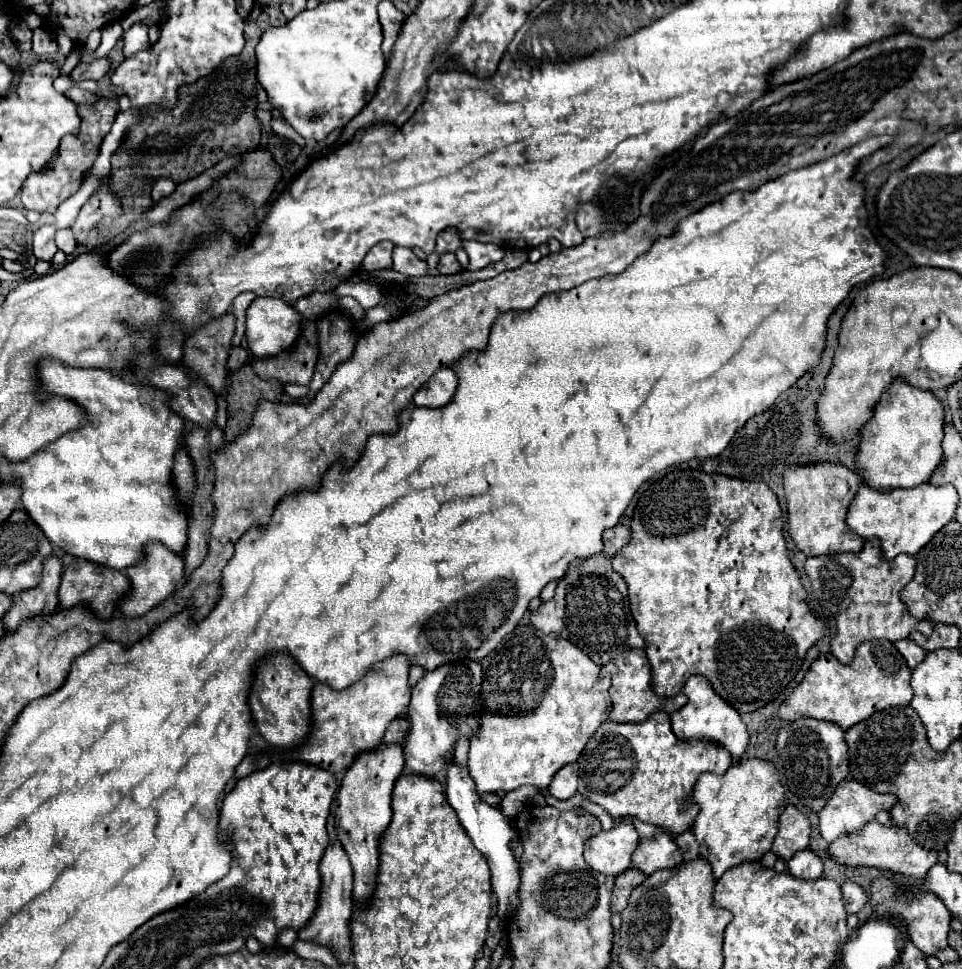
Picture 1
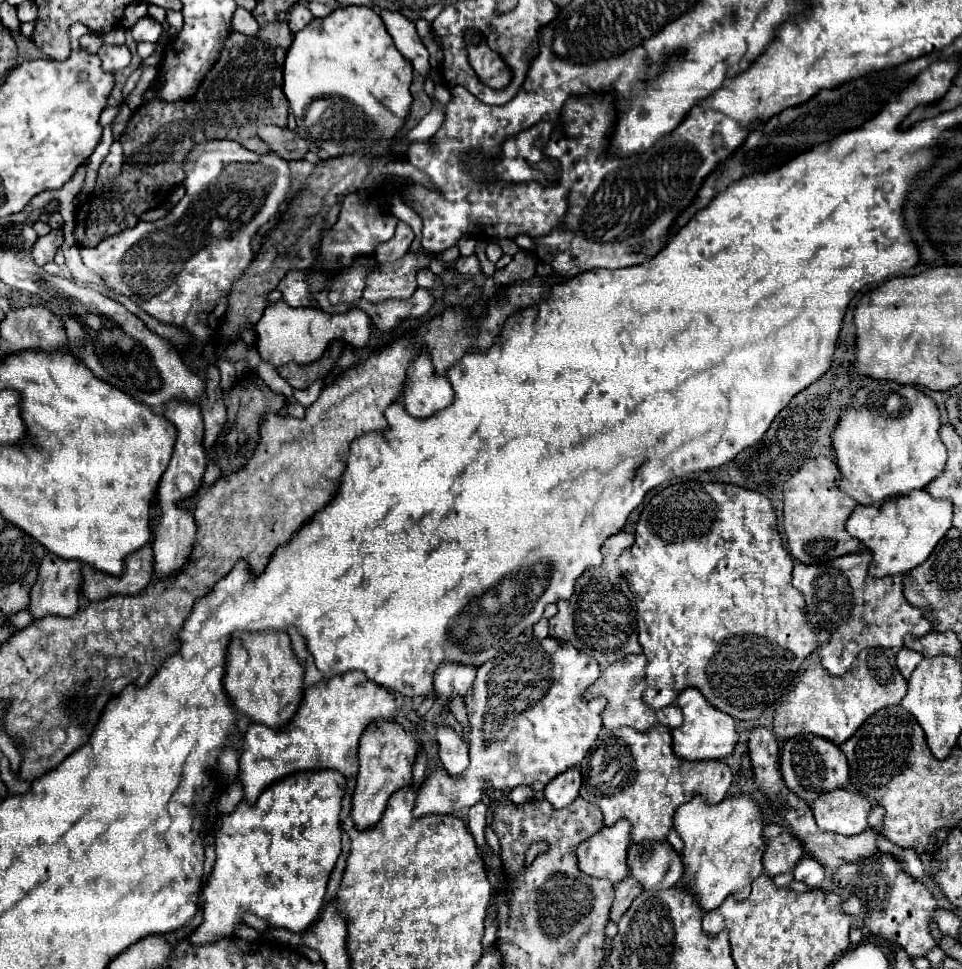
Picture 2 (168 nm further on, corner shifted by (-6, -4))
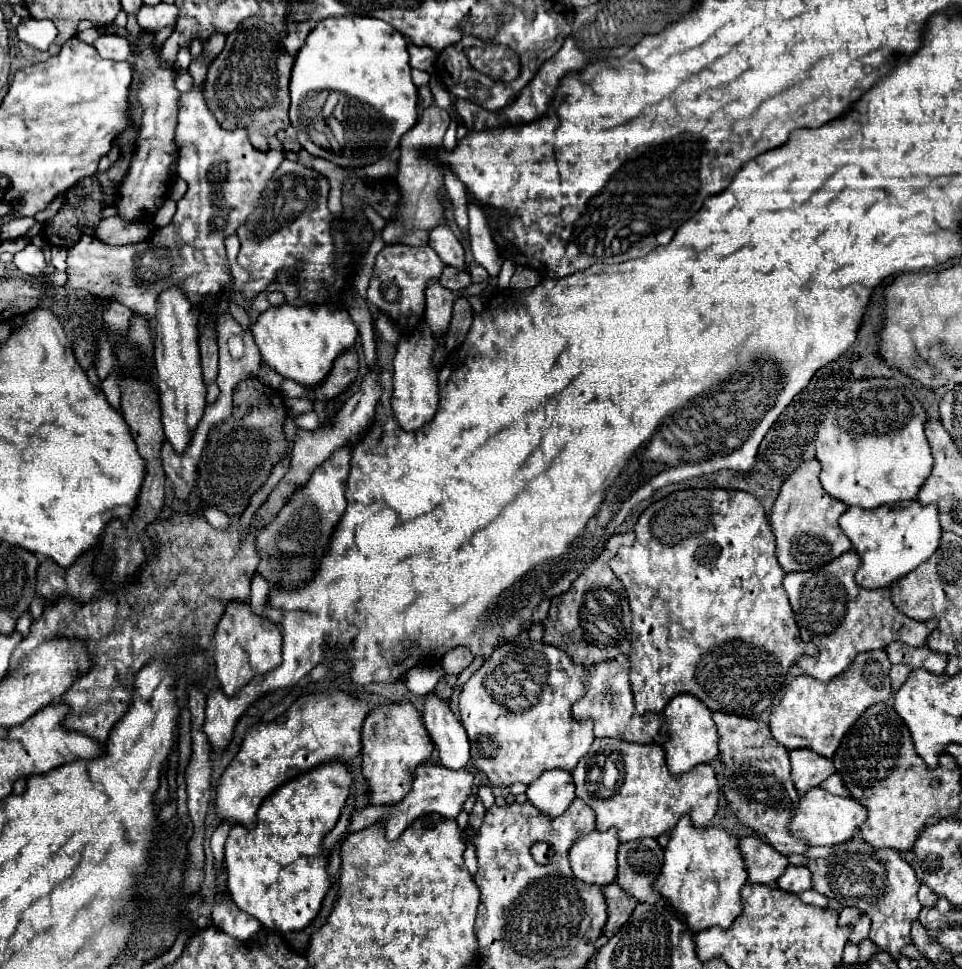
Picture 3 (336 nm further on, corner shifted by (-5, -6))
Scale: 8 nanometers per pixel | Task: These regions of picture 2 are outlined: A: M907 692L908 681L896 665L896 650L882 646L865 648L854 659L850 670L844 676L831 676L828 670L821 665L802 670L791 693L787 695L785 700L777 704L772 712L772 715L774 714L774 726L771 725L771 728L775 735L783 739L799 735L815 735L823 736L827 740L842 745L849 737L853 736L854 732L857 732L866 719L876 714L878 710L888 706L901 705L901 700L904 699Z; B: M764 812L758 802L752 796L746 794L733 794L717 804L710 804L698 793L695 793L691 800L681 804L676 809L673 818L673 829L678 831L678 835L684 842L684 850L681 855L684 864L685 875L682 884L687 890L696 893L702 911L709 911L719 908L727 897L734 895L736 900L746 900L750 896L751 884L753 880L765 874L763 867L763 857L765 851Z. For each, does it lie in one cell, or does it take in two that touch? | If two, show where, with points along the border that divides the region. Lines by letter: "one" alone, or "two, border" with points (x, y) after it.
A: one
B: one

